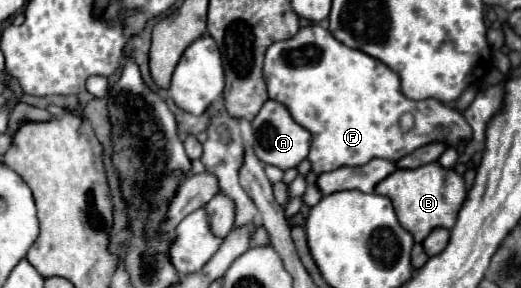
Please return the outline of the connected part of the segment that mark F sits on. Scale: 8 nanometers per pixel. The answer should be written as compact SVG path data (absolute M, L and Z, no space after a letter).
M307 24L293 38L271 44L265 54L263 78L269 98L283 102L295 122L311 132L313 140L307 160L311 162L311 170L315 174L333 172L341 166L363 166L373 158L397 162L419 146L427 146L427 142L443 142L445 146L453 146L457 142L467 142L473 136L473 130L461 112L433 98L419 102L407 98L401 92L399 76L391 68L387 68L377 58L363 54L361 50L343 46L331 36L329 30L321 28L319 24Z

